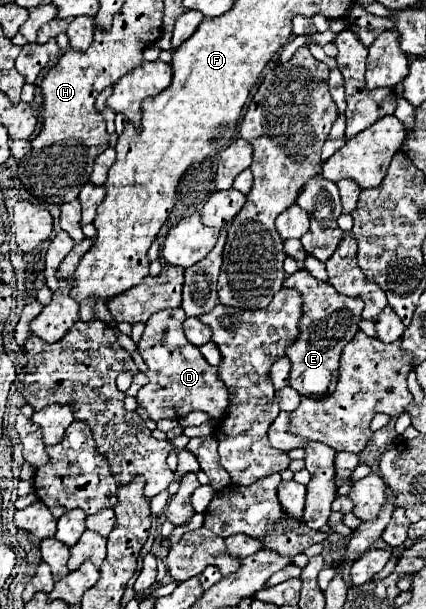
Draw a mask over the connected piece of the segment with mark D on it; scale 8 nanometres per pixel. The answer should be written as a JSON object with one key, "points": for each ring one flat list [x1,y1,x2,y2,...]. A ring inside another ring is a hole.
{"points":[[167,308,155,312,145,326,145,332,137,344,137,350,147,364,149,382,137,392,135,400,149,412,151,420,183,418,193,410,207,412,213,420,219,420,227,406,227,386,221,382,217,368,211,366,197,346,193,346,183,334,185,312,181,308]]}

